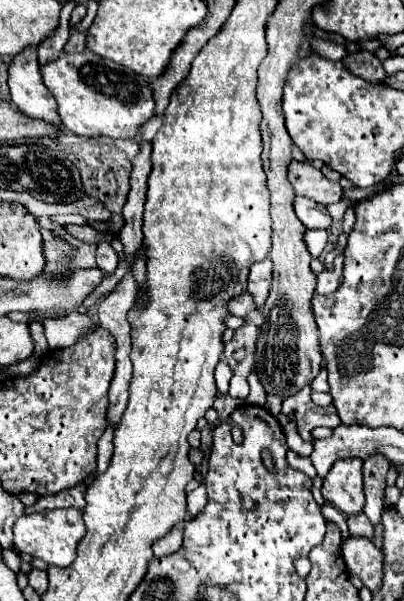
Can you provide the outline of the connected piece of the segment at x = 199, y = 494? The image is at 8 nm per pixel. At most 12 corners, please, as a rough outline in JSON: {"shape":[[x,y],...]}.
{"shape":[[200,484],[188,494],[188,512],[196,516],[206,504],[206,488]]}

